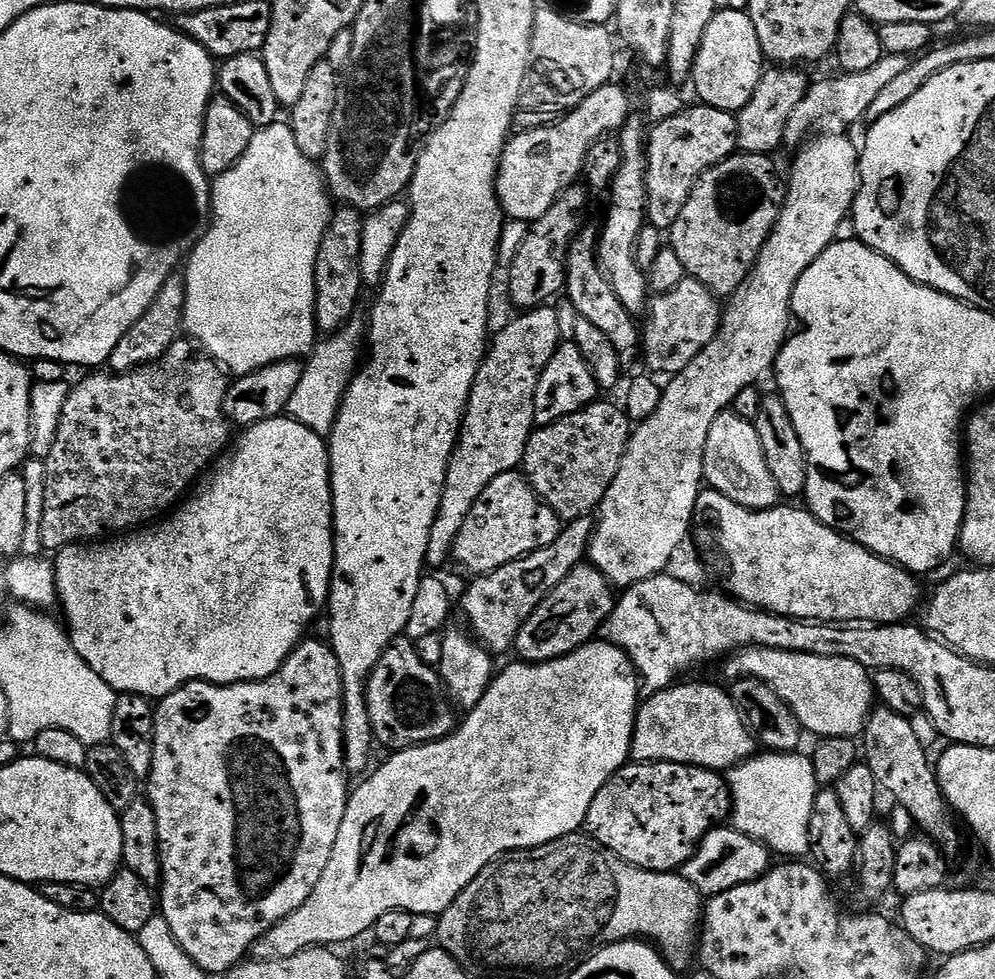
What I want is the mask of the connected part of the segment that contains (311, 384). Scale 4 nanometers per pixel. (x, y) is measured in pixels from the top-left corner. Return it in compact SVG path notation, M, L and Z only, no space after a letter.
M356 322L349 323L343 330L329 335L328 340L321 346L320 352L313 354L304 364L302 382L298 382L298 390L294 390L294 398L290 398L287 415L293 420L302 422L302 426L310 426L319 436L327 437L331 433L344 391L348 388L348 381L354 375L357 367L356 343L361 343L362 328Z

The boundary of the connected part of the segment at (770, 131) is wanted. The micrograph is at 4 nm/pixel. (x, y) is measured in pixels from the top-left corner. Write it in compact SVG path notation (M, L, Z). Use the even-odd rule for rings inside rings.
M772 66L765 70L754 94L750 94L750 102L746 102L746 106L736 116L736 146L739 151L767 156L775 153L775 148L784 144L786 122L790 122L790 114L794 114L798 102L802 102L802 98L808 93L810 87L810 79L808 80L808 76L804 72L807 71L796 66Z

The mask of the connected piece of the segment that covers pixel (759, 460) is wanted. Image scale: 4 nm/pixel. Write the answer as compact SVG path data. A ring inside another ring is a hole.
M731 410L718 414L714 426L710 426L704 455L704 478L711 491L720 492L738 506L775 508L782 500L778 482L774 482L770 466L766 466L766 454L762 454L762 441L758 439L755 423Z

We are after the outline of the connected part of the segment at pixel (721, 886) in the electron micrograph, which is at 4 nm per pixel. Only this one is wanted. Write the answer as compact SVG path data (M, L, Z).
M717 826L711 828L696 845L696 852L684 863L682 874L686 882L699 890L701 897L711 898L726 890L734 890L734 886L759 880L767 874L773 860L773 853L762 842L742 834L737 828Z

